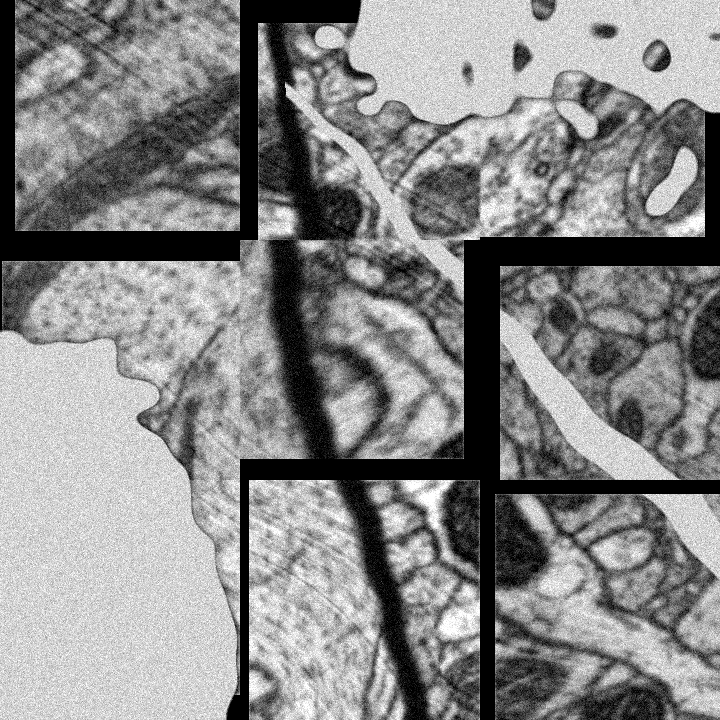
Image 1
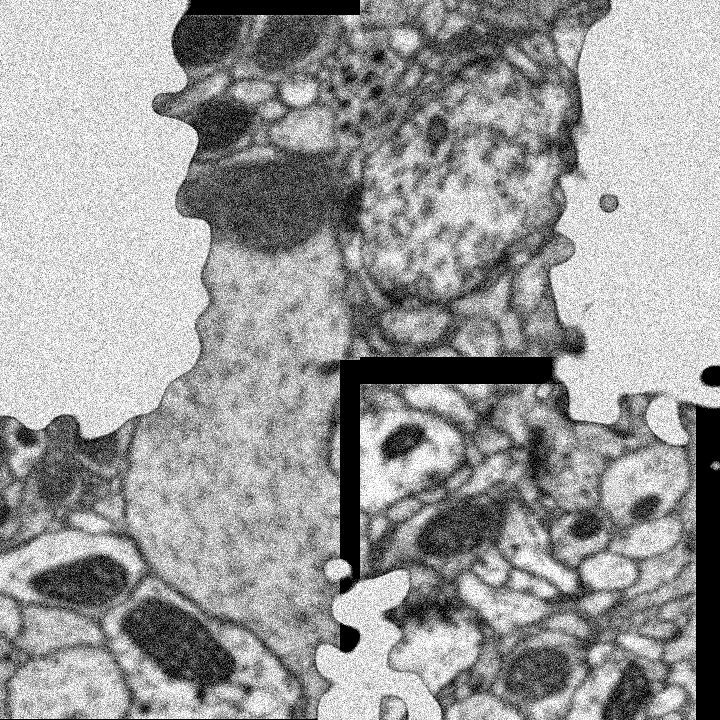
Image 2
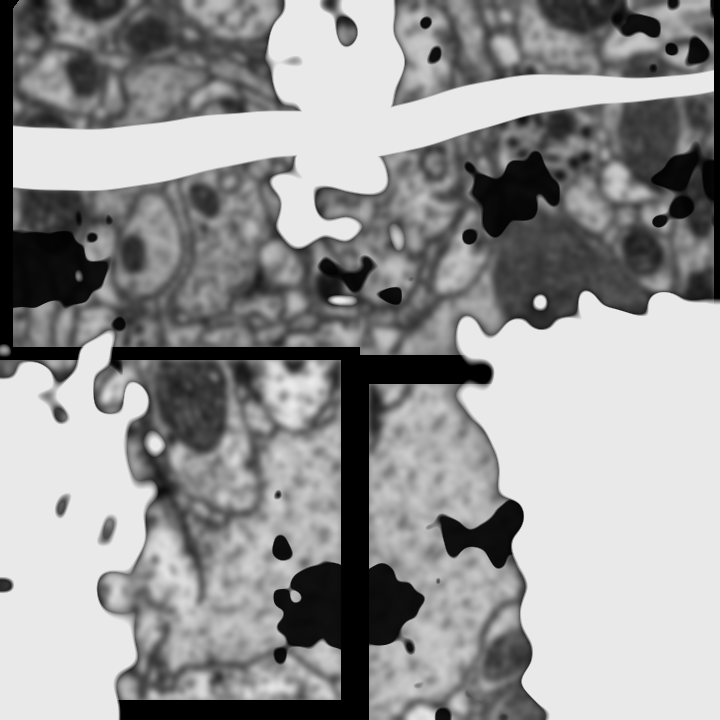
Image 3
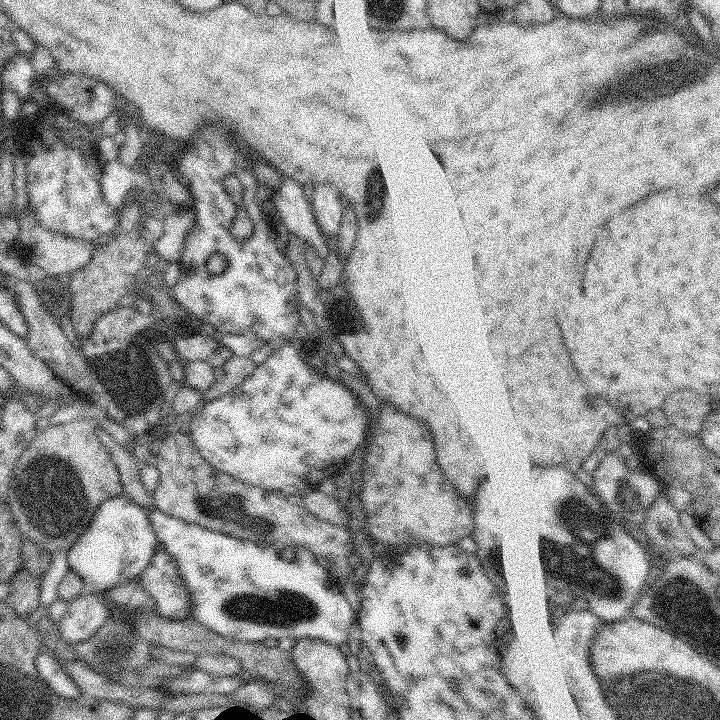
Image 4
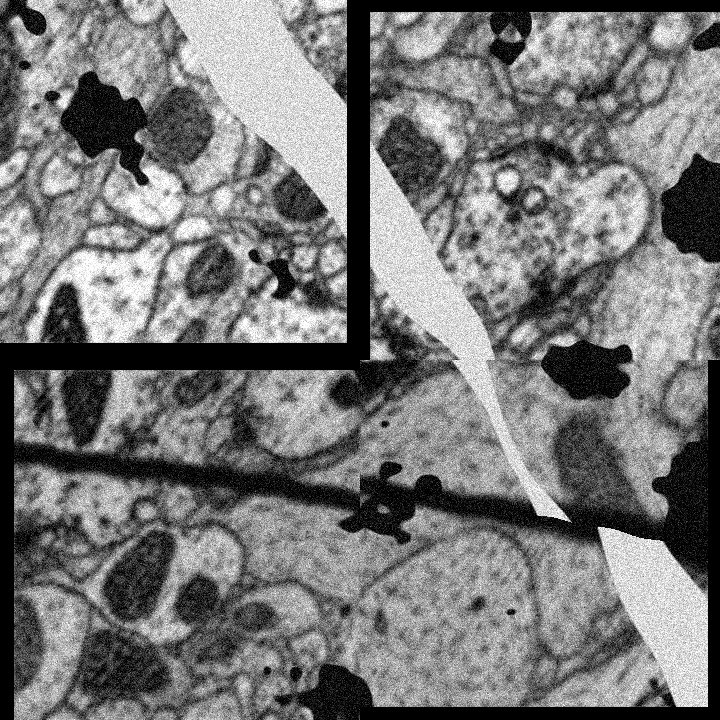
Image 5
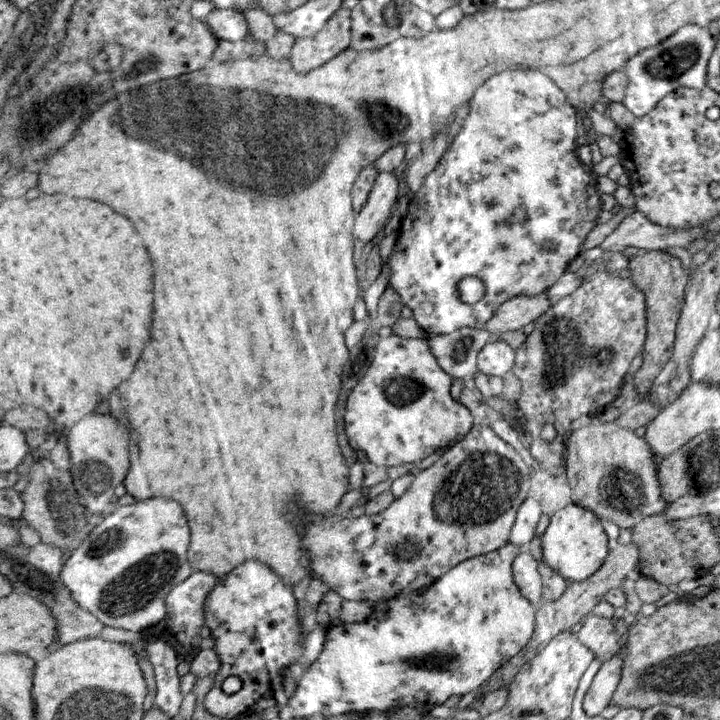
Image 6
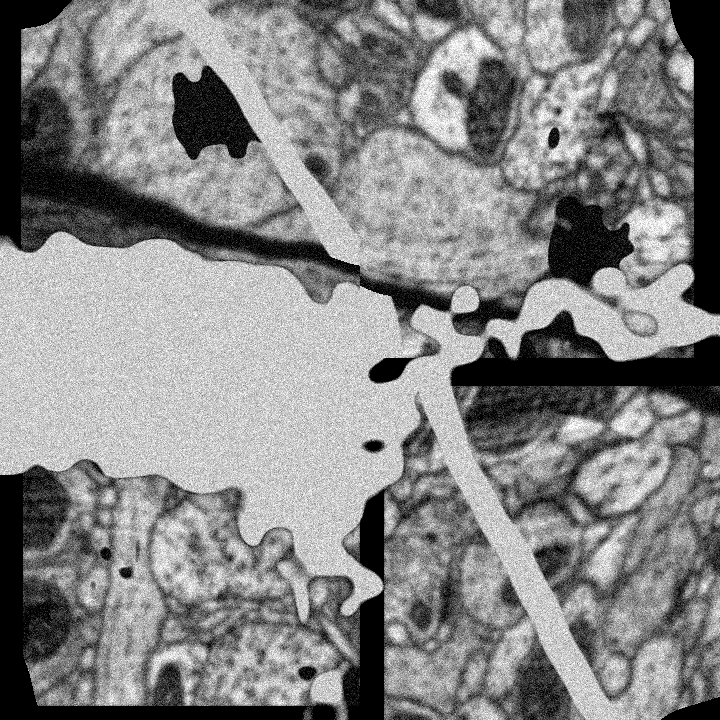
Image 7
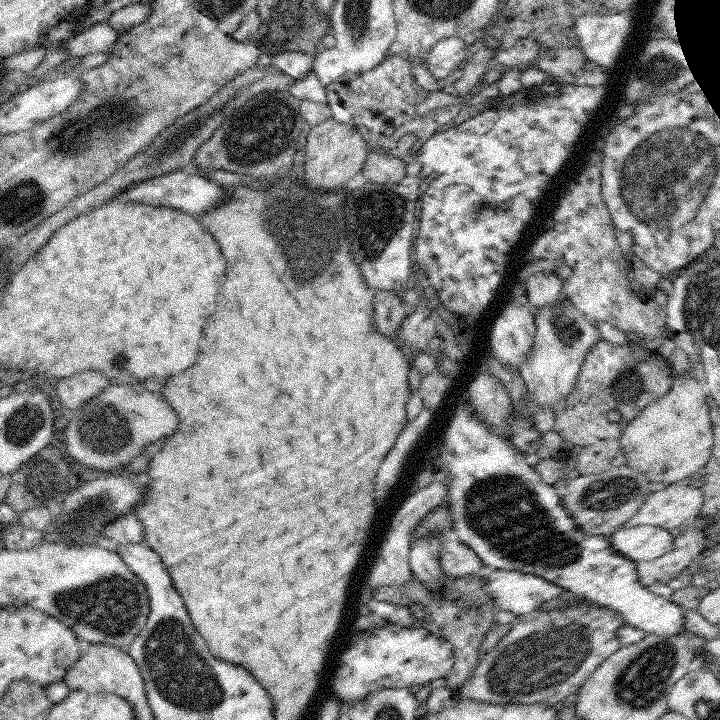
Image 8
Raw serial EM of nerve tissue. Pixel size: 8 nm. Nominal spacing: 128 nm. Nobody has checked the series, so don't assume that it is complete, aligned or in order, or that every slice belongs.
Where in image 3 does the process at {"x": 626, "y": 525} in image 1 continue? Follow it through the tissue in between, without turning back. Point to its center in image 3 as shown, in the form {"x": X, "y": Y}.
{"x": 95, "y": 248}

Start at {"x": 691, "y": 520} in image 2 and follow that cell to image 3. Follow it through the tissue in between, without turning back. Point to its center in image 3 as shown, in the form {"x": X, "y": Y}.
{"x": 151, "y": 92}

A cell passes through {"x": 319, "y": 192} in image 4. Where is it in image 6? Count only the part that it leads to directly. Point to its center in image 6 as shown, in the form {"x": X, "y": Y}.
{"x": 375, "y": 216}

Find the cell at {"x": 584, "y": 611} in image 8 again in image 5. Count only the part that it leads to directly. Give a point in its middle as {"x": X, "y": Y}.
{"x": 5, "y": 239}

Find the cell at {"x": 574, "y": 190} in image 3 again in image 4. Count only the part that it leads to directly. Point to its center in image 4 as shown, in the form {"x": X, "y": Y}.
{"x": 452, "y": 11}

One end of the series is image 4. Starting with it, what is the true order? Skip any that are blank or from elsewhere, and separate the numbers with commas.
4, 5, 6, 7, 3, 2, 8, 1

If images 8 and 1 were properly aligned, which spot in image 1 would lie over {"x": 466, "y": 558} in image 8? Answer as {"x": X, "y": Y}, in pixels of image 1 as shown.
{"x": 431, "y": 558}

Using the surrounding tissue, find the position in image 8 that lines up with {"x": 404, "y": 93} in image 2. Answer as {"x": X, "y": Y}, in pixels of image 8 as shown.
{"x": 427, "y": 122}

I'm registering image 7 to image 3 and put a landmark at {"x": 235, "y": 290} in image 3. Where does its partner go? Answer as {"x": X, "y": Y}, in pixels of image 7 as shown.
{"x": 423, "y": 514}

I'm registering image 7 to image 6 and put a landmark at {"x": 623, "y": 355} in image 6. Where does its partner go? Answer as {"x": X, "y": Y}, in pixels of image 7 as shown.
{"x": 424, "y": 626}

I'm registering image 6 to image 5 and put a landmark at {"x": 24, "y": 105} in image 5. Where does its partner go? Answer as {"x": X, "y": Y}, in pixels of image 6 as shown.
{"x": 666, "y": 639}

